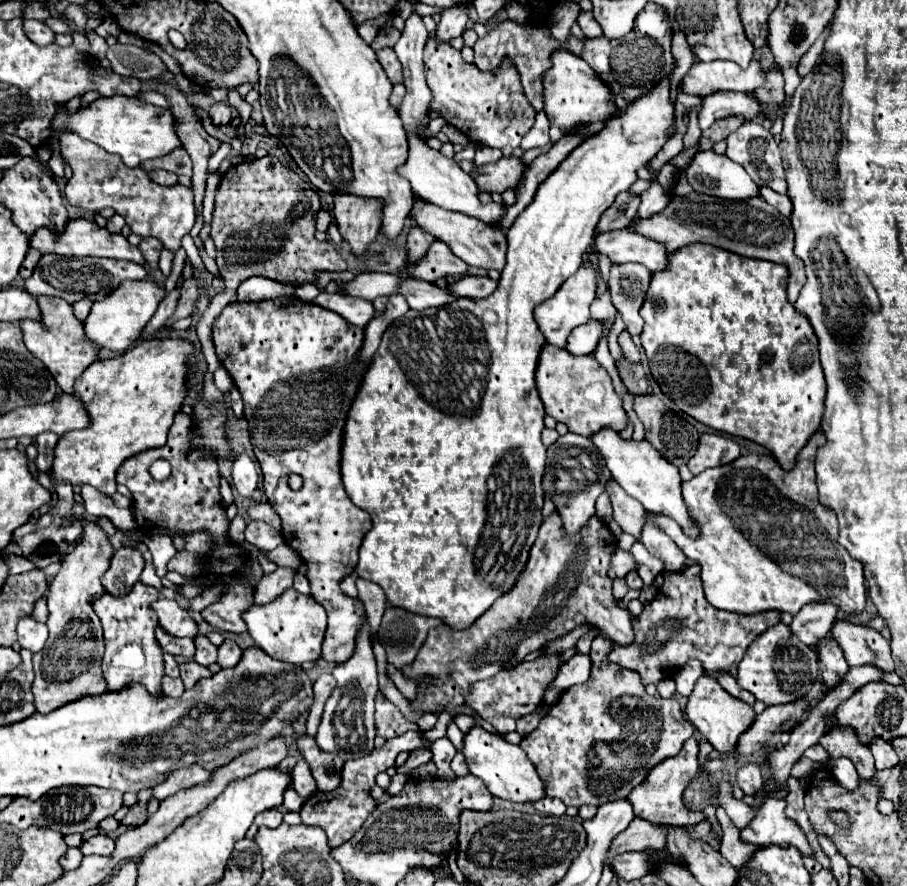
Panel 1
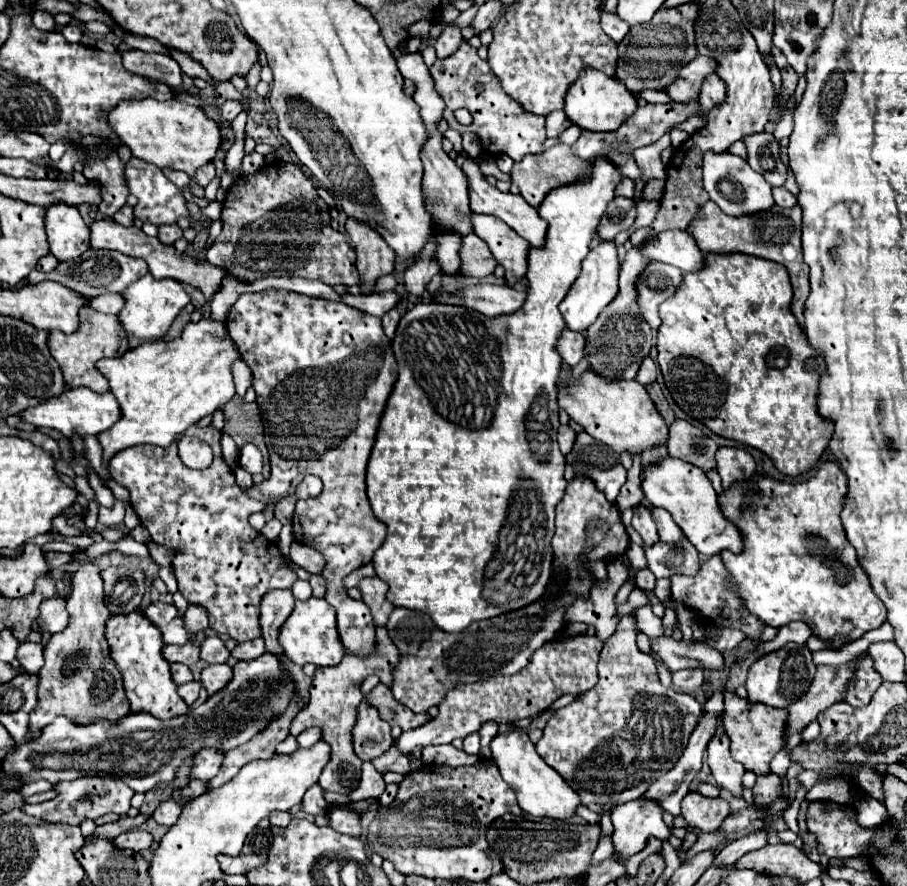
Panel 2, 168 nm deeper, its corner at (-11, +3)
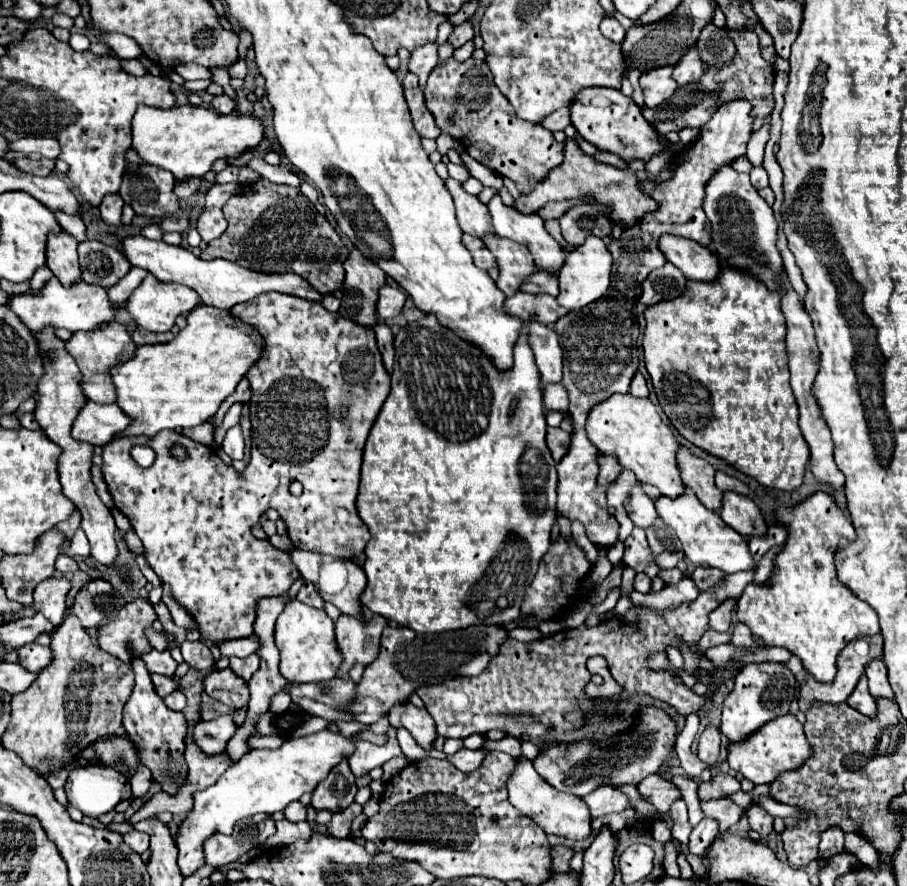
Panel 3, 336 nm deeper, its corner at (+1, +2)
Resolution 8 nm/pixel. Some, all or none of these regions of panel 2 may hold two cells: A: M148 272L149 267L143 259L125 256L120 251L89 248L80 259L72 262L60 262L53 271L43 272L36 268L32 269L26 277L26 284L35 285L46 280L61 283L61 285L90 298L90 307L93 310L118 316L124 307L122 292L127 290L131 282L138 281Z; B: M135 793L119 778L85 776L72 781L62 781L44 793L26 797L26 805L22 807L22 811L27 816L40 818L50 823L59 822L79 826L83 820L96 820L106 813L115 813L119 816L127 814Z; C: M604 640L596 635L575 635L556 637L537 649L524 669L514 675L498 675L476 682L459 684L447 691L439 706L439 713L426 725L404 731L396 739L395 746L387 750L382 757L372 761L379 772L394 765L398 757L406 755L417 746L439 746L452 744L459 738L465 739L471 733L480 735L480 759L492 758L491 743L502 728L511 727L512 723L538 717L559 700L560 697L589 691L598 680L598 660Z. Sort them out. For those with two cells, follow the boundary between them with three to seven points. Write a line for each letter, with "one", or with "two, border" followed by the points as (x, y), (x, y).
A: two, border (121, 293), (108, 292), (99, 294), (91, 299)
B: two, border (54, 788), (57, 794), (53, 798), (36, 804), (26, 804)
C: two, border (502, 727), (498, 723), (488, 720), (480, 727), (478, 732)

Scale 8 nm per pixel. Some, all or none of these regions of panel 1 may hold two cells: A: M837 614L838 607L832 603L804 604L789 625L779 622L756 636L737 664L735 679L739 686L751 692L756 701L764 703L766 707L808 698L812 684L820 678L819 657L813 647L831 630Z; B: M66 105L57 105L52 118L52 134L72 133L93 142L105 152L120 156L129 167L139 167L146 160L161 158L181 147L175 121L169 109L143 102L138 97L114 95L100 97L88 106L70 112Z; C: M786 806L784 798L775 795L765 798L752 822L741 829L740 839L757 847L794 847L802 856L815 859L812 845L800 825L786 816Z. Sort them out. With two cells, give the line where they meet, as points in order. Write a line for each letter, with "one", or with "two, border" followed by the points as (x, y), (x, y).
A: two, border (789, 625), (789, 628), (795, 635), (812, 647)
B: one
C: one

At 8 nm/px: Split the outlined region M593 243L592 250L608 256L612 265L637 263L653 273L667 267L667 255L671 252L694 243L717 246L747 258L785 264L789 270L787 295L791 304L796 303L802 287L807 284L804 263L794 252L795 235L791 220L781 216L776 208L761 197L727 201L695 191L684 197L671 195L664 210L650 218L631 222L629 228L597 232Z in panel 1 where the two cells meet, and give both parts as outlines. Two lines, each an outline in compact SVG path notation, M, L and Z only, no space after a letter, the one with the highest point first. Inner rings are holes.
M695 191L684 197L671 195L664 210L656 212L650 218L640 218L638 222L631 222L629 230L661 242L667 255L683 246L701 243L717 246L747 258L785 264L789 270L787 295L791 304L796 303L802 287L807 284L804 263L794 252L795 235L791 220L781 216L776 208L761 197L727 201Z
M629 228L597 232L593 243L592 250L596 254L608 256L612 265L637 263L653 273L667 267L668 258L664 244Z

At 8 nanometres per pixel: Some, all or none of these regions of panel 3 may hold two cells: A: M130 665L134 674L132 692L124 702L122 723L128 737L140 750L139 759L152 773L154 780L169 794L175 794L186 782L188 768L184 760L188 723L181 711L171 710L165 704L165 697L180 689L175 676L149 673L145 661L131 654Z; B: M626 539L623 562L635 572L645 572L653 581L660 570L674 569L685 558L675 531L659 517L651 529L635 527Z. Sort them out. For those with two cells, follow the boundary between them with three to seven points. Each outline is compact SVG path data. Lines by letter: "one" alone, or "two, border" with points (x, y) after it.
A: two, border (151, 673), (152, 686), (164, 698)
B: two, border (647, 530), (645, 534), (651, 556), (660, 569)

